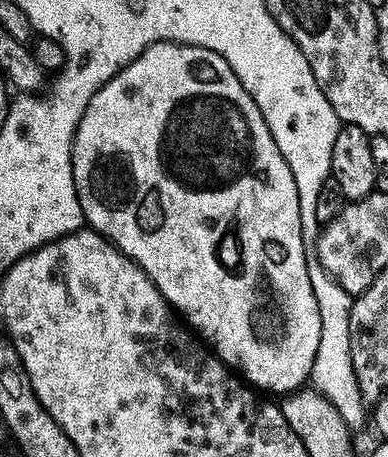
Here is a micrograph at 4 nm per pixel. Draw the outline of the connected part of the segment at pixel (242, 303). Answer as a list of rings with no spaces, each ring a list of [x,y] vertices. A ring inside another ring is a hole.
[[[155,42],[133,62],[123,66],[112,79],[102,84],[102,88],[98,88],[98,92],[94,92],[90,104],[86,104],[86,112],[82,112],[82,120],[72,138],[72,175],[85,223],[146,272],[173,311],[178,312],[229,370],[257,391],[269,390],[279,396],[287,396],[309,381],[314,356],[318,356],[322,320],[318,320],[318,300],[314,300],[314,288],[310,288],[309,258],[304,255],[298,187],[294,185],[290,164],[282,160],[282,152],[278,152],[278,144],[274,144],[274,136],[270,136],[270,128],[266,120],[262,120],[262,112],[258,112],[258,104],[254,104],[250,92],[242,88],[242,80],[234,76],[230,64],[226,64],[218,52],[181,42]]]

